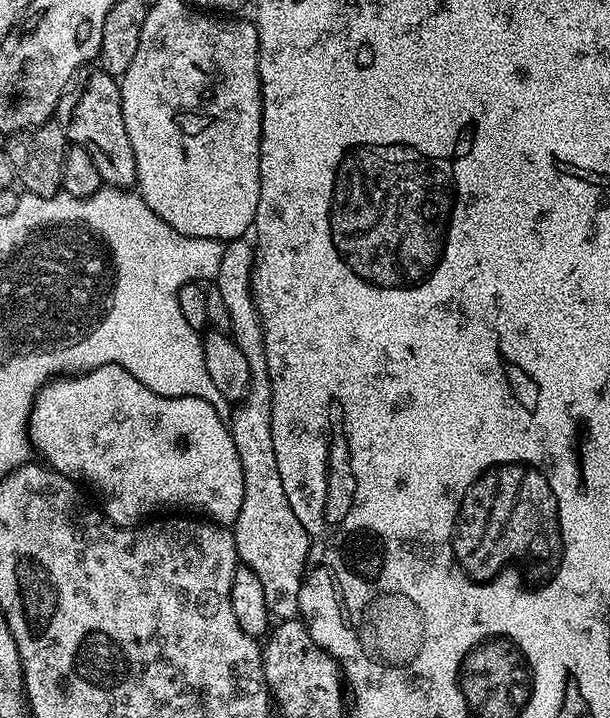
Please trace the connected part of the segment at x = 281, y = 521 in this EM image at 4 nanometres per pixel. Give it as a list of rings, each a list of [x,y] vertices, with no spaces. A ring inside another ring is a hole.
[[[243,237],[229,240],[224,245],[221,266],[214,277],[214,286],[226,301],[230,313],[230,335],[242,350],[250,366],[250,386],[235,405],[230,416],[230,431],[234,438],[234,450],[242,462],[242,510],[234,525],[236,554],[243,567],[254,570],[262,582],[269,617],[295,620],[300,615],[298,590],[302,586],[304,565],[308,563],[308,531],[298,522],[298,514],[282,490],[282,474],[278,474],[278,458],[274,458],[272,437],[272,383],[266,366],[264,327],[252,301],[250,281],[255,260],[253,245]]]

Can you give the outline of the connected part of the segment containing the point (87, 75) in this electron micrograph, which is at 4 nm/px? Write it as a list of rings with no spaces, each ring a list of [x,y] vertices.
[[[85,66],[79,68],[68,80],[64,93],[56,107],[54,117],[57,124],[62,126],[69,145],[84,148],[86,154],[98,166],[98,174],[105,185],[128,190],[136,184],[136,163],[134,162],[134,150],[130,146],[130,138],[126,134],[126,122],[122,118],[122,106],[120,105],[119,83],[108,72],[103,72],[98,66]]]

